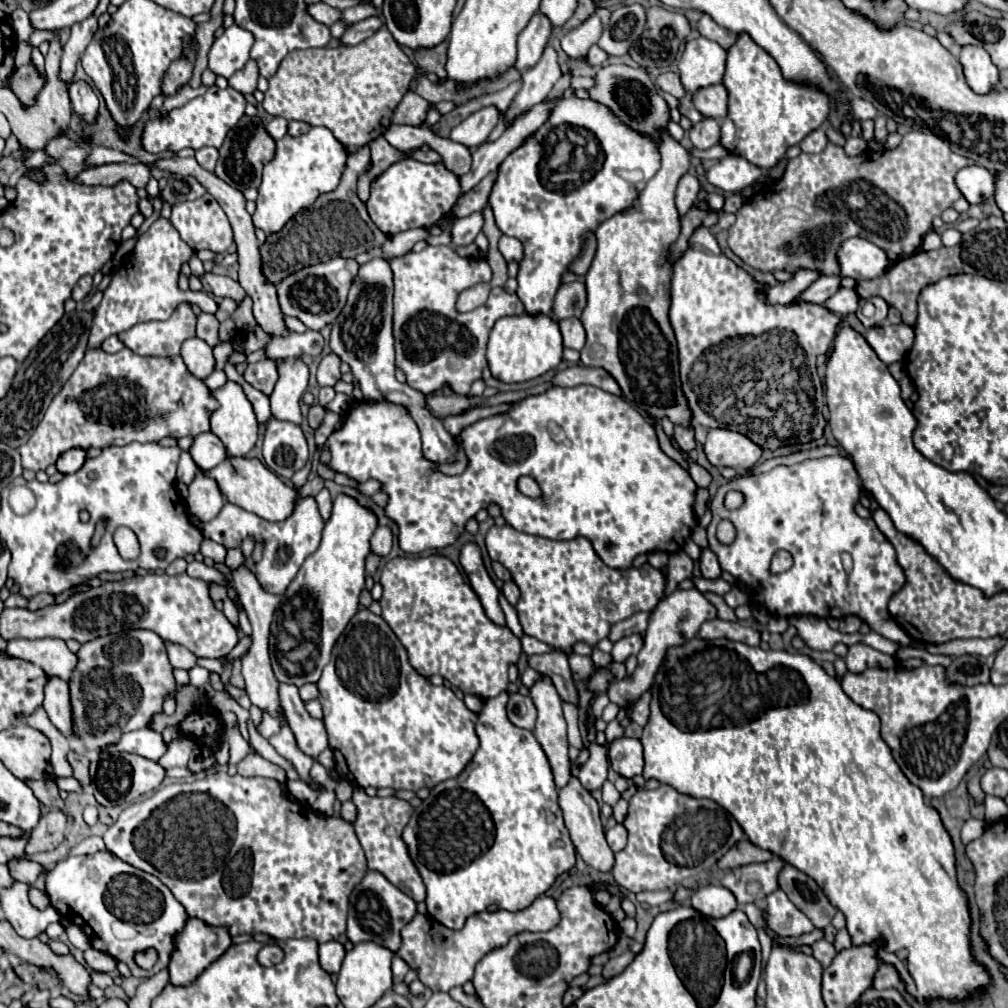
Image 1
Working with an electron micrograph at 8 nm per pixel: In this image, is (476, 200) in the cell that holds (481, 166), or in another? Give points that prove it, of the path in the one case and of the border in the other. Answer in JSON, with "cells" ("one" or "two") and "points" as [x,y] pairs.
{"cells":"two","points":[[459,199],[472,192],[472,189],[475,189],[480,184],[480,181],[492,171],[498,170]]}

